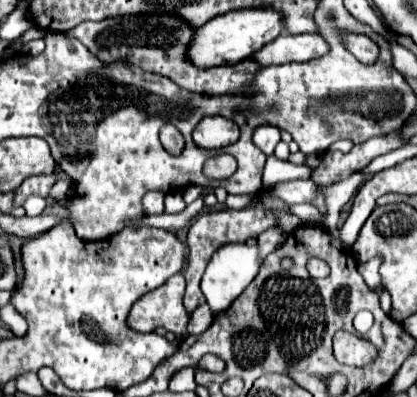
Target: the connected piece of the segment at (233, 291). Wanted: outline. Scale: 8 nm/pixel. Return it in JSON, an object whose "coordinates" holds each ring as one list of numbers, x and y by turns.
{"coordinates":[[228,243,226,247,220,247,212,255,206,273,202,277,202,293,210,309,214,313,226,311,232,305,232,301,250,285,256,273,258,273,258,247,250,247,246,243]]}

